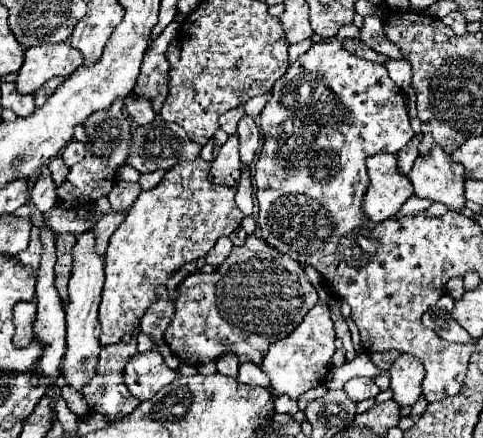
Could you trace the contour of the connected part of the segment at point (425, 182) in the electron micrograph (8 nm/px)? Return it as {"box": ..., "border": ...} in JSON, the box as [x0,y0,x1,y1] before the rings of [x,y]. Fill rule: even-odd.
{"box":[408,146,464,210],"border":[[[434,146],[426,156],[418,156],[408,178],[418,198],[442,202],[450,210],[464,206],[464,166],[446,156],[440,146]]]}

